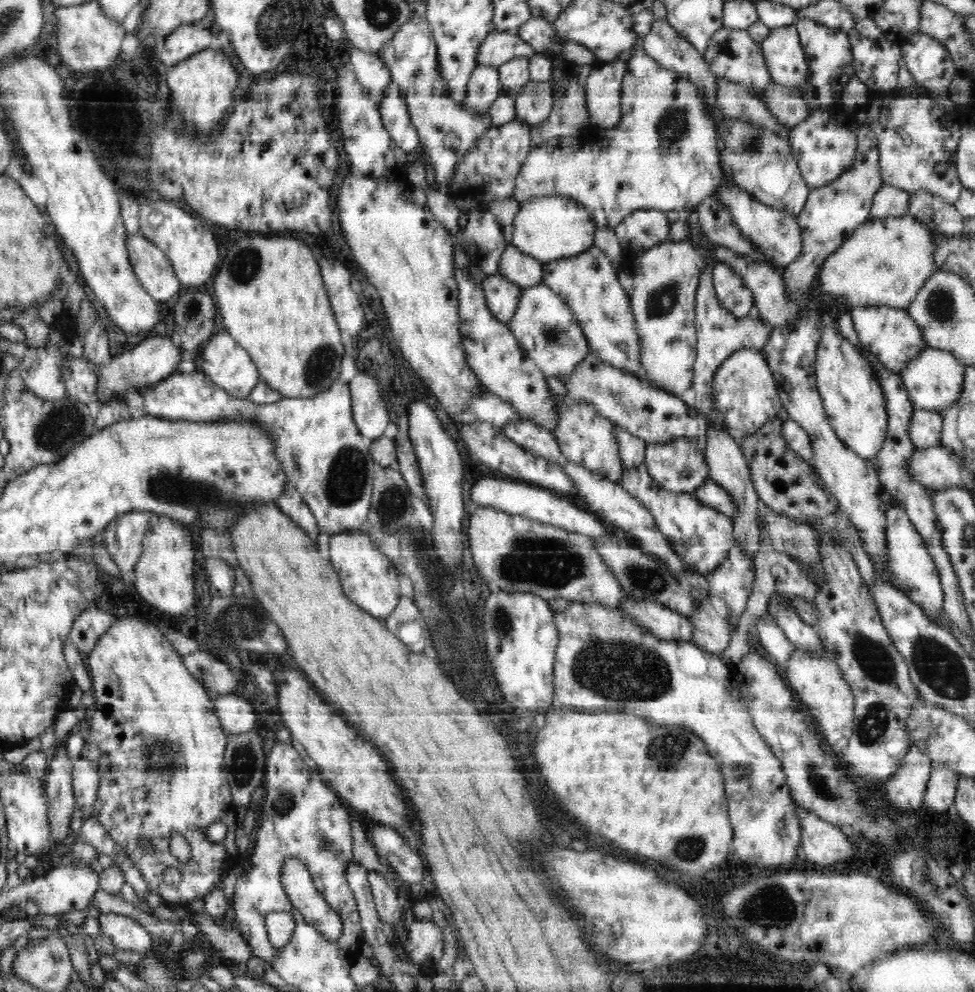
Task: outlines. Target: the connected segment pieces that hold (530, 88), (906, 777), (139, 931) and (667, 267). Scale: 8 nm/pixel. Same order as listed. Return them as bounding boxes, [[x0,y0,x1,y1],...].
[[515,79,553,126],[884,744,932,812],[98,913,152,954],[617,241,704,397]]

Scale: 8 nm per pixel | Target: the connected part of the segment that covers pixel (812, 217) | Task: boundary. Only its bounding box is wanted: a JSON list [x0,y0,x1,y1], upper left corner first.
[782,120,884,307]

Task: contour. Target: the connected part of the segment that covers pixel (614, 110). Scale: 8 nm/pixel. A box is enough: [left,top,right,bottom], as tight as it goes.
[587,59,627,130]

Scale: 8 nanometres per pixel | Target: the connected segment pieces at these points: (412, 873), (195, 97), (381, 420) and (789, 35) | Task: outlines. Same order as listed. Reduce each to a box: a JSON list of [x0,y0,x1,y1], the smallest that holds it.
[[371,825,426,882],[167,49,238,134],[349,373,393,443],[761,24,809,87]]

